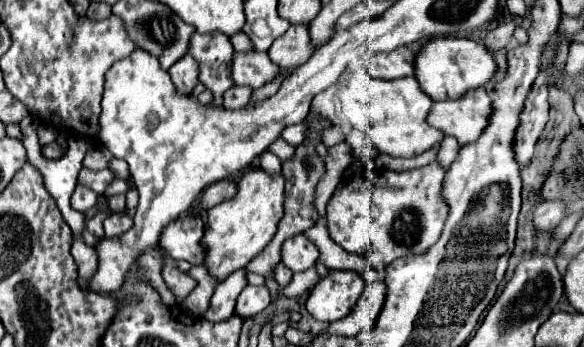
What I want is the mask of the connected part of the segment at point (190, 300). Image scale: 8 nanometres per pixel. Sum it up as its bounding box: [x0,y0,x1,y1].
[180,266,216,316]

